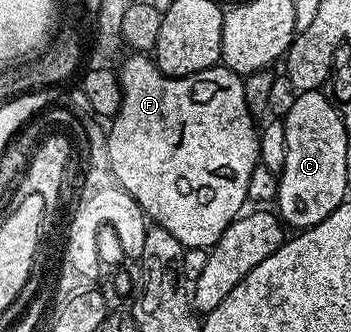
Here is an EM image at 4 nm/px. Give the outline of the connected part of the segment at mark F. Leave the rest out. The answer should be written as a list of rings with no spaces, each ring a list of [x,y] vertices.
[[[132,53],[123,62],[123,67],[118,67],[119,82],[123,86],[123,103],[118,114],[115,115],[110,123],[107,135],[107,153],[105,155],[106,165],[109,167],[111,177],[119,181],[119,186],[125,192],[129,192],[129,196],[133,196],[133,200],[137,200],[137,204],[143,209],[144,215],[154,225],[165,228],[169,233],[178,240],[184,248],[188,246],[202,246],[210,248],[217,244],[217,240],[221,240],[221,236],[225,232],[225,228],[229,228],[229,224],[240,217],[243,205],[247,202],[247,189],[251,186],[251,177],[255,174],[255,166],[260,165],[259,161],[259,136],[257,133],[256,119],[249,112],[249,108],[245,104],[245,88],[243,87],[243,78],[233,73],[222,64],[210,66],[208,70],[202,70],[196,74],[186,74],[183,78],[171,78],[168,74],[162,74],[159,67],[146,53]]]

